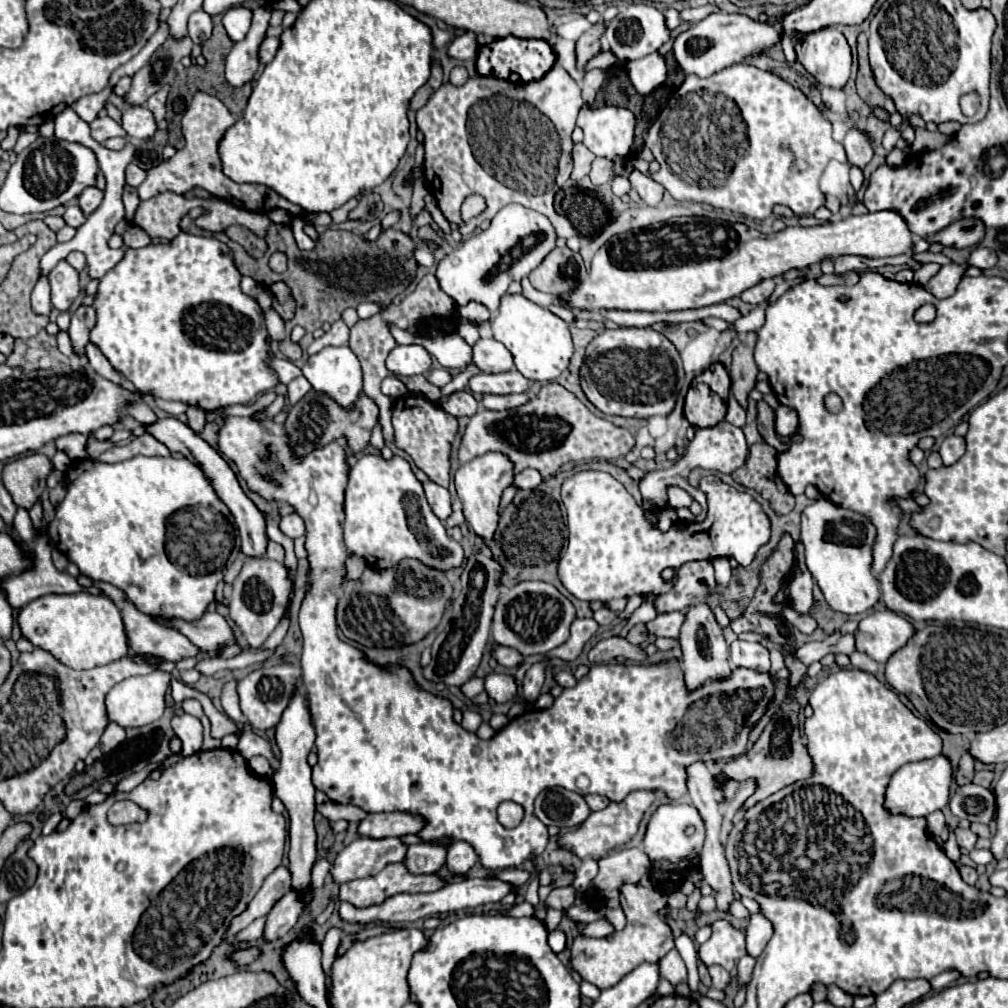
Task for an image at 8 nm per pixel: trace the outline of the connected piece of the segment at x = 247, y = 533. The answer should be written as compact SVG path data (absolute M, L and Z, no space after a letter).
M174 418L158 420L156 424L146 426L146 428L148 428L148 432L150 432L156 440L160 440L170 452L180 452L180 454L184 454L190 462L194 462L196 466L202 468L202 472L206 474L206 478L212 482L212 488L216 490L216 496L228 506L228 510L232 512L232 516L234 516L234 520L236 520L236 526L238 526L238 530L240 530L242 552L244 552L246 556L262 556L262 554L266 552L266 542L268 542L268 538L266 538L266 534L264 534L264 526L266 526L264 516L262 516L262 512L256 508L256 504L244 494L244 490L242 490L242 486L240 486L236 474L234 474L232 468L228 466L228 462L226 462L204 438L200 438L188 424L182 424L182 422L174 420Z

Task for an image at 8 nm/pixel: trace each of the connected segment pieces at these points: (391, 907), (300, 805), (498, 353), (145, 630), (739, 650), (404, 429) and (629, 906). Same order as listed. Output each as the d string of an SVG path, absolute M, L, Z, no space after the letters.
M464 878L460 882L448 884L436 892L428 892L428 894L396 894L386 898L382 904L374 904L374 906L366 906L366 908L358 908L350 902L342 902L340 904L340 918L348 924L370 924L374 920L382 922L382 924L390 924L390 922L414 922L418 918L428 918L428 916L438 916L444 912L454 912L454 910L462 910L462 908L476 908L488 902L500 902L506 894L516 892L516 886L502 882L498 878Z
M294 694L288 708L282 714L280 724L276 726L276 742L280 748L280 768L272 776L274 794L284 802L290 814L290 874L292 888L304 892L310 882L310 870L316 860L316 830L314 830L314 784L312 784L312 768L308 766L308 754L314 746L314 728L310 724L310 712L300 694Z
M480 338L472 346L472 362L480 368L480 372L488 374L498 374L498 372L508 372L512 370L512 354L496 342L494 338Z
M76 576L76 580L78 580L78 584L80 584L82 588L90 588L90 586L92 586L92 588L98 588L102 594L106 594L106 596L120 608L120 612L122 612L122 616L124 616L124 626L126 626L126 634L128 634L128 638L130 638L130 650L132 650L132 652L138 652L138 654L154 654L154 656L160 656L160 658L164 658L164 660L168 660L168 662L178 662L178 660L190 658L190 656L194 656L194 654L198 652L198 650L194 650L194 644L192 644L184 634L180 634L180 632L174 630L174 628L162 626L162 624L158 624L158 622L146 618L146 614L138 612L138 610L134 608L134 604L128 602L126 594L124 594L122 590L118 590L116 586L106 584L106 582L94 582L94 580L90 580L88 576Z
M736 640L730 644L730 666L732 668L752 668L756 672L770 672L768 650L762 644L752 644Z
M406 394L394 402L392 412L392 426L394 426L394 444L404 450L412 462L436 484L448 488L450 484L450 446L454 440L454 434L458 430L458 422L454 416L446 414L438 404L426 400L418 394Z
M636 882L636 886L622 890L620 904L624 904L624 914L628 918L626 928L622 932L614 932L606 938L576 936L576 940L570 948L570 952L572 952L570 972L574 980L577 983L586 980L586 982L598 986L600 990L604 990L604 988L616 986L628 972L632 972L642 962L658 962L660 958L664 958L664 954L674 948L672 930L658 916L658 910L666 906L666 900L668 900L668 896L664 892L660 892L654 886L642 886L640 882Z

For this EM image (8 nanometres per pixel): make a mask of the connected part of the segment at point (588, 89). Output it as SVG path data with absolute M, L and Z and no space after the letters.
M590 70L586 76L584 76L584 84L582 84L582 98L586 104L592 104L594 102L594 96L596 92L600 90L604 82L604 72L602 70Z

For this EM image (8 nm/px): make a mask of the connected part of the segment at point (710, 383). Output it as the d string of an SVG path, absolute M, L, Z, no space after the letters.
M712 364L690 384L684 402L684 416L694 428L716 426L726 414L730 376L722 364Z

